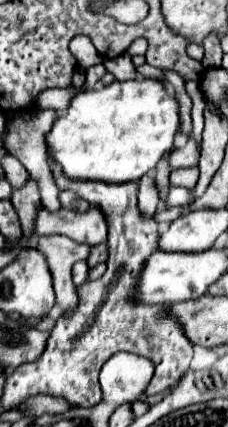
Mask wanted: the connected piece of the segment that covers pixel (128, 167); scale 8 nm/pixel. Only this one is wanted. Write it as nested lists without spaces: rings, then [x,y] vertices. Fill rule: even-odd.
[[[134,78],[78,92],[68,112],[46,134],[46,148],[48,158],[62,166],[68,180],[124,184],[150,172],[162,154],[174,146],[178,130],[176,98],[158,80]]]

